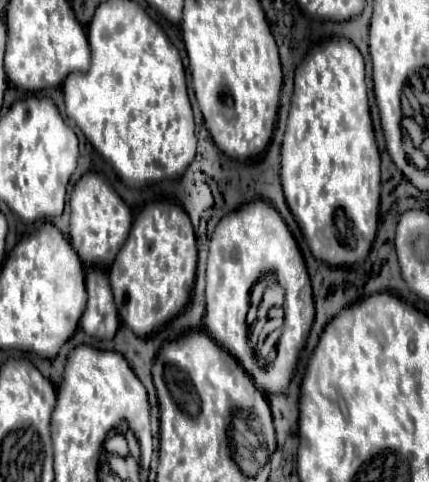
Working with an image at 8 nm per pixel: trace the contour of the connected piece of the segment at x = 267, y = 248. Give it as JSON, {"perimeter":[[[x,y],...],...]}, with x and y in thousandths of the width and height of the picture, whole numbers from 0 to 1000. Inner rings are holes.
{"perimeter":[[[597,409],[583,421],[550,434],[545,442],[517,450],[513,463],[503,467],[499,488],[490,496],[490,508],[485,508],[485,550],[480,550],[480,658],[476,658],[476,674],[480,674],[485,691],[503,703],[503,712],[513,712],[513,720],[522,720],[541,741],[559,745],[559,757],[587,778],[592,795],[611,811],[657,815],[657,811],[667,811],[667,803],[676,795],[676,782],[690,766],[699,728],[713,716],[727,670],[732,670],[732,620],[727,620],[727,591],[723,591],[723,575],[718,575],[718,562],[713,562],[713,546],[709,546],[709,533],[695,517],[690,496],[681,492],[667,459],[648,442],[648,434],[634,421],[625,421],[620,413]],[[620,562],[643,562],[648,583],[653,583],[657,600],[667,604],[667,612],[662,612],[657,703],[648,707],[648,720],[643,720],[648,737],[634,753],[611,757],[611,753],[601,753],[587,720],[578,716],[573,649],[578,649],[578,629],[583,629],[583,600],[601,583],[601,575]]]}

